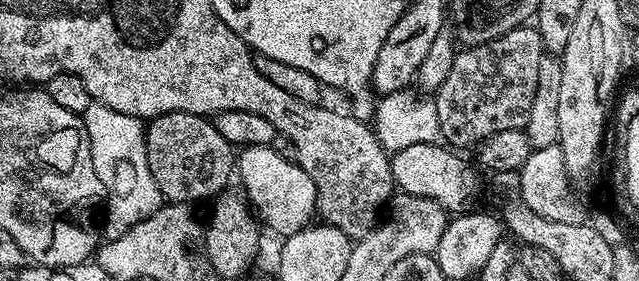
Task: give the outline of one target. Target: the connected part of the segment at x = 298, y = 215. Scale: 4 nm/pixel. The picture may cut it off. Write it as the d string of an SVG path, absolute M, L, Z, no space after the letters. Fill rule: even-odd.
M252 146L251 148L241 149L236 156L236 176L237 179L242 179L241 191L251 209L256 213L257 219L265 227L267 224L272 231L279 232L279 237L285 238L296 234L300 229L310 227L315 219L318 195L312 178L308 178L308 174L304 174L304 170L297 162L288 158L280 158L280 154L276 154L273 146Z

